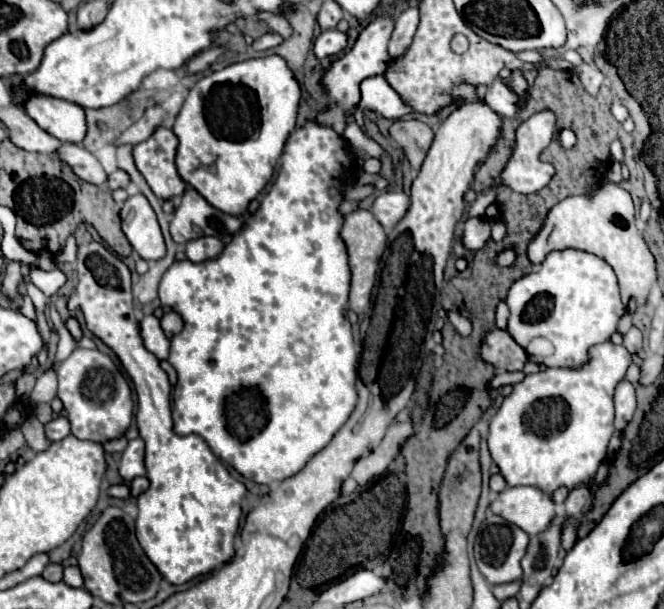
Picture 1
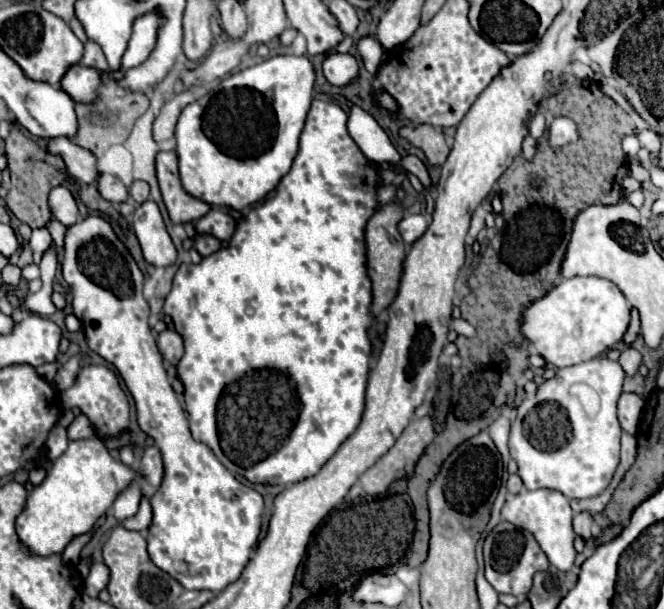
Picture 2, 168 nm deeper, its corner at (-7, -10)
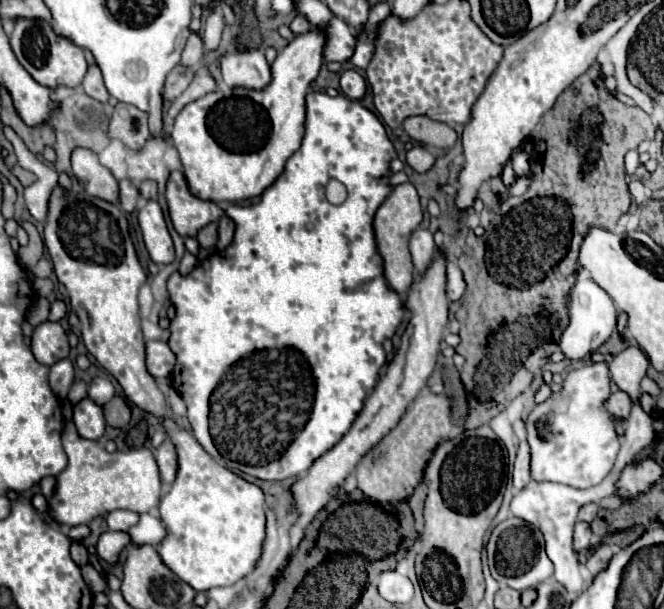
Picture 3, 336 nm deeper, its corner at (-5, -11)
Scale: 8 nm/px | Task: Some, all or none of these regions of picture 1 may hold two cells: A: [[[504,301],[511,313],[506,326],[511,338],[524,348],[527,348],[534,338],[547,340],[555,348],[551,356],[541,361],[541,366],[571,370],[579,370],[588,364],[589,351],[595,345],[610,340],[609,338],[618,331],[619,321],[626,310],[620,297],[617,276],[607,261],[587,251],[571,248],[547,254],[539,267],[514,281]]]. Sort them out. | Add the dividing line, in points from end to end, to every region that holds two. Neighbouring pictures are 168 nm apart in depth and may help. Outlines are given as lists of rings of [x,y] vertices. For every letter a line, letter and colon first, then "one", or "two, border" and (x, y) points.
A: one

